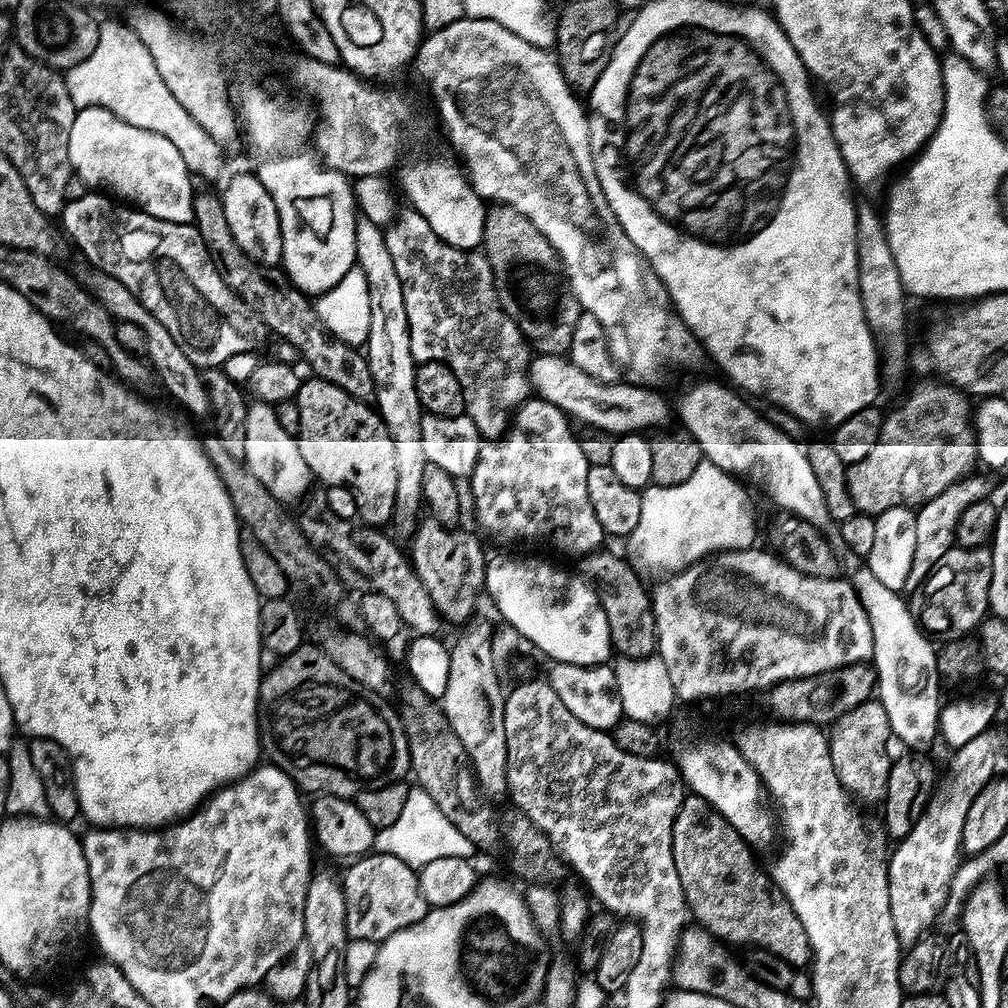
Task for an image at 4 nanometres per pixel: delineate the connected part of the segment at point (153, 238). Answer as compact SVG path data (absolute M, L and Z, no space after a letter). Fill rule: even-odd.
M96 190L73 195L65 203L58 220L64 223L64 232L76 243L77 250L93 264L91 267L126 286L126 290L136 296L150 315L162 322L162 326L166 326L170 338L182 346L182 354L186 354L186 358L190 358L196 368L203 370L221 367L234 354L255 353L258 349L256 347L264 339L269 339L268 328L260 317L249 310L246 302L242 302L242 298L238 298L230 286L226 286L195 223L179 224L159 220L141 212L139 207L117 202L111 195Z

